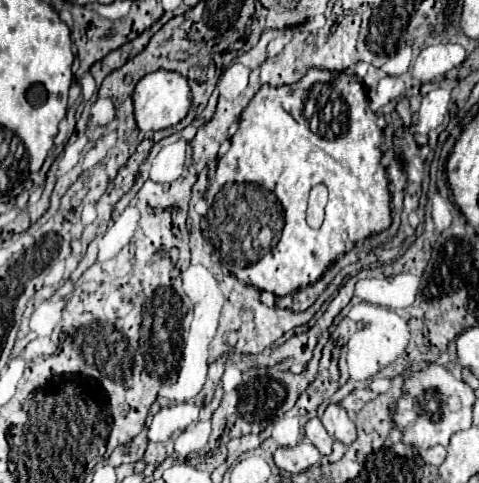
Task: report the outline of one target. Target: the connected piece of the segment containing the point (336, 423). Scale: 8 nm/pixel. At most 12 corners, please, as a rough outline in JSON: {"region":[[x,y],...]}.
{"region":[[328,405],[322,423],[336,441],[350,445],[356,427],[340,405]]}

